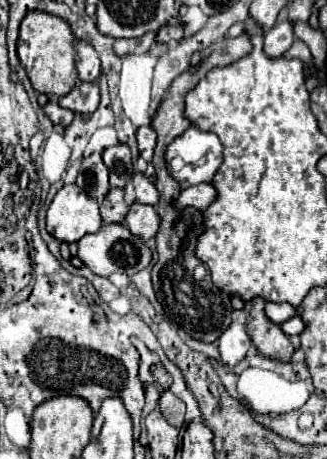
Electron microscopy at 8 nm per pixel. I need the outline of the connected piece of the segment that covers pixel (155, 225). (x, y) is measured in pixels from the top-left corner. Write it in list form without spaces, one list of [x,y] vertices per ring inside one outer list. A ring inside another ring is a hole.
[[[135,202],[135,204],[131,204],[131,210],[129,210],[125,222],[127,222],[127,228],[131,230],[131,234],[141,236],[143,240],[149,240],[157,234],[161,218],[153,206]]]

